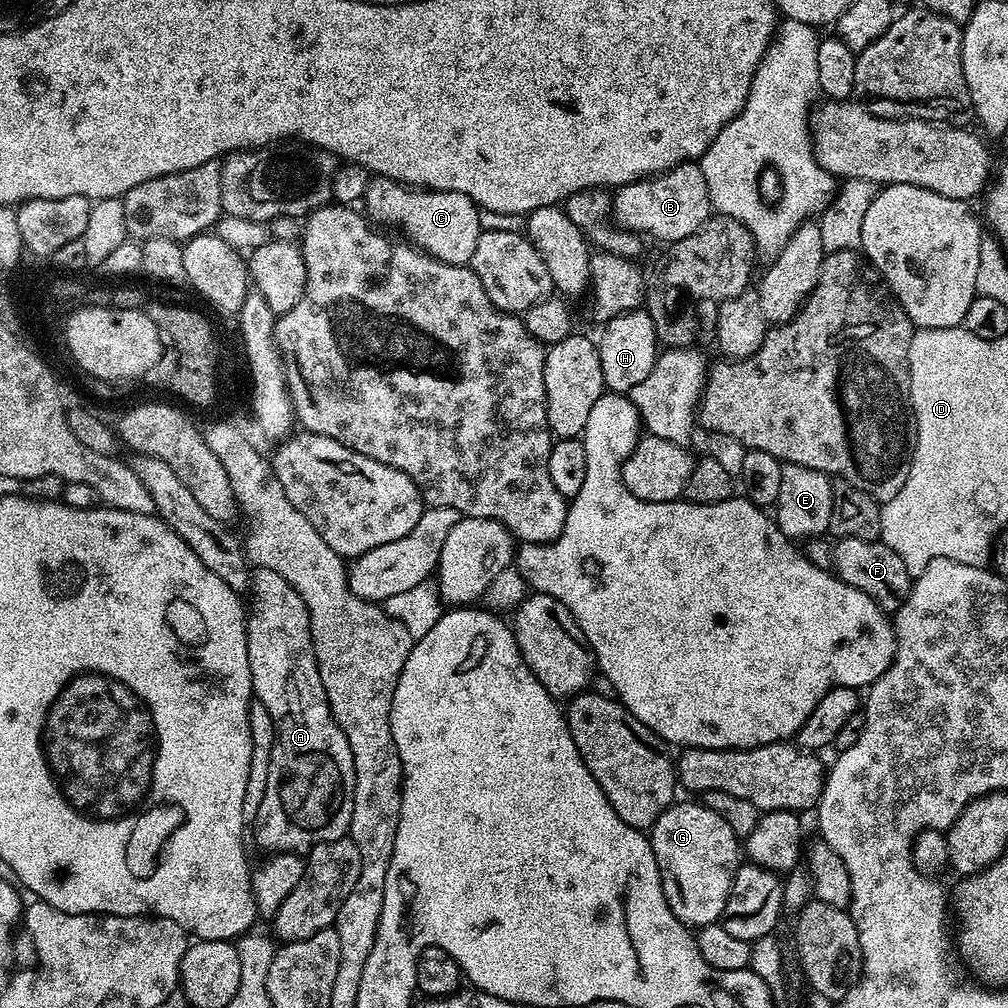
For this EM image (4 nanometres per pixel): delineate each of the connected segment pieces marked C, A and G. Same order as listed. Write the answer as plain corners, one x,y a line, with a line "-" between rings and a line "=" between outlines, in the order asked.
372,178
364,192
362,208
377,225
393,224
401,228
415,247
434,259
447,264
471,265
474,246
478,246
482,231
481,209
466,194
417,190
398,180
=
256,568
250,576
251,596
252,608
250,604
246,623
252,694
255,703
266,706
274,733
266,790
262,794
262,806
258,806
254,821
256,840
268,854
304,854
323,840
337,840
349,835
356,785
354,754
350,754
350,742
330,710
326,686
322,686
322,674
318,674
310,630
310,610
306,610
302,594
298,594
298,590
294,590
294,586
290,586
282,574
269,568
=
703,802
680,803
673,803
672,807
667,808
652,823
650,839
660,871
660,885
666,894
670,910
682,923
699,930
706,924
717,923
723,917
724,907
730,898
730,886
734,882
734,874
742,863
742,844
730,822
714,814
714,810
707,808

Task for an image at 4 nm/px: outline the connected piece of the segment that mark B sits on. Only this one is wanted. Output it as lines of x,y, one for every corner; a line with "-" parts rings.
696,162
679,164
655,176
623,184
615,189
610,213
617,228
637,234
649,232
654,239
665,242
678,241
694,234
712,215
710,190
706,190
706,178
702,178
702,170

